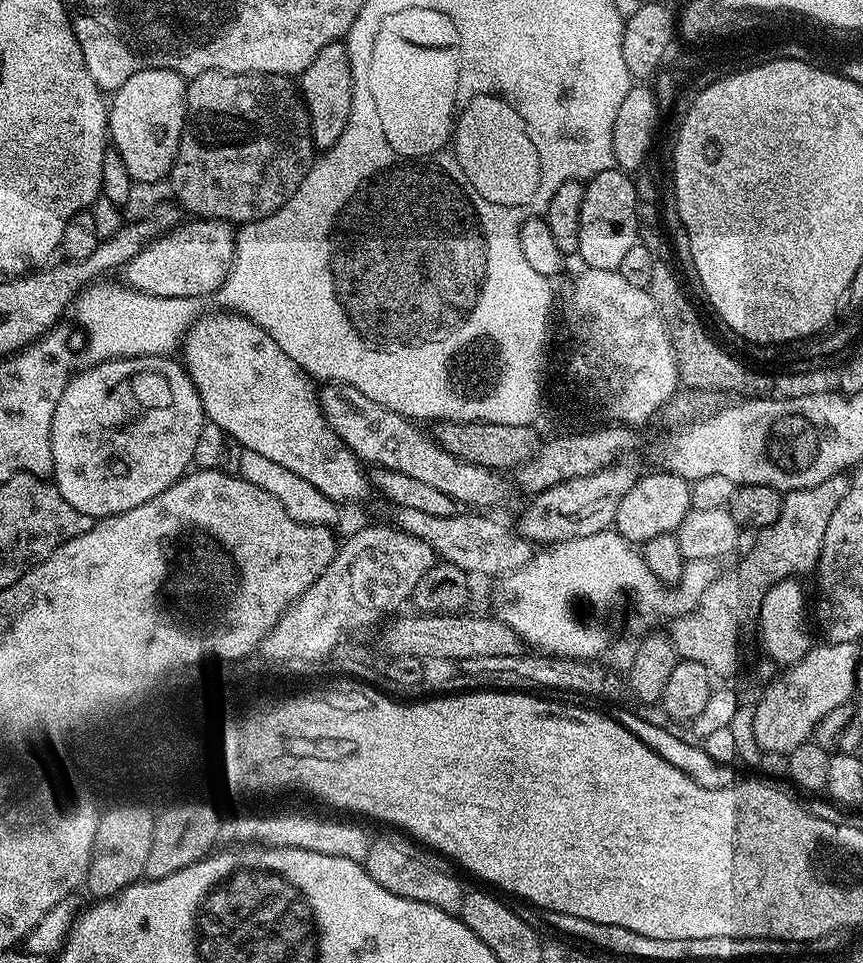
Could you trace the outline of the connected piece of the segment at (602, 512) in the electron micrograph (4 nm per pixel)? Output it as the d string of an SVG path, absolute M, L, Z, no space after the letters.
M621 458L594 474L570 478L558 486L550 486L550 490L535 493L529 499L532 501L525 506L520 516L518 531L525 540L537 545L540 543L540 546L574 538L590 538L590 534L607 532L616 523L618 502L622 502L626 490L630 490L630 486L634 486L641 475L641 469L636 469L628 458Z

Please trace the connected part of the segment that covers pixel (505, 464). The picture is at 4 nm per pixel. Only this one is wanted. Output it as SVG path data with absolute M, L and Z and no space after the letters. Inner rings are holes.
M442 420L431 425L430 435L442 446L442 450L446 450L446 454L454 454L454 458L462 462L491 468L493 472L500 474L503 473L503 468L520 468L536 456L542 443L542 436L539 436L536 430L531 424L502 426L498 422L481 420Z

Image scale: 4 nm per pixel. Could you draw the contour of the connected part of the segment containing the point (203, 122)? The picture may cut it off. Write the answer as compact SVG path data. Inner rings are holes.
M203 72L191 77L186 88L184 129L180 135L178 154L170 173L172 192L177 196L175 199L178 201L179 207L185 213L192 212L188 214L193 217L201 220L226 220L233 226L243 226L252 220L261 220L278 211L292 197L294 190L298 190L298 186L302 186L302 178L306 178L306 174L311 170L317 156L318 149L312 143L308 111L304 105L304 98L300 95L297 81L293 77L266 74L265 72Z

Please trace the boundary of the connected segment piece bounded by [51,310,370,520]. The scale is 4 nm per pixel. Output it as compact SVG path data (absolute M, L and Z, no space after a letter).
M215 311L209 316L201 315L196 323L188 329L188 335L182 341L184 368L188 373L173 357L136 356L134 359L93 363L88 366L90 368L77 371L69 379L66 390L62 392L62 396L58 400L58 407L54 410L54 419L51 422L52 480L59 493L62 494L62 498L65 498L66 502L69 502L70 506L79 513L86 514L93 520L104 519L116 513L124 513L126 510L140 506L142 502L156 497L162 490L168 489L169 486L176 483L191 467L195 443L198 442L201 428L206 423L206 417L224 431L225 437L237 440L241 449L249 448L254 450L254 454L262 454L266 458L270 458L270 462L278 462L278 466L286 466L286 470L294 470L294 474L298 474L298 478L306 478L306 482L310 482L310 486L314 486L314 490L322 490L322 494L326 494L326 498L336 501L337 505L345 506L344 504L352 504L355 500L367 498L368 492L370 493L369 477L366 472L363 472L365 469L362 467L361 460L349 448L345 448L334 434L334 430L329 428L327 422L324 421L324 415L320 409L318 388L313 377L300 369L298 362L294 362L294 358L287 356L282 350L282 346L278 346L278 342L274 342L274 338L270 338L270 334L266 330L262 330L262 326L258 326L253 320L247 320L238 312Z

